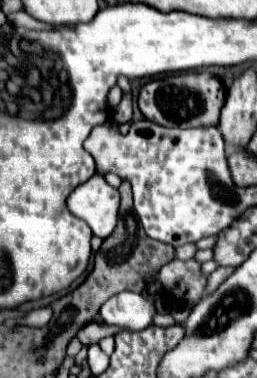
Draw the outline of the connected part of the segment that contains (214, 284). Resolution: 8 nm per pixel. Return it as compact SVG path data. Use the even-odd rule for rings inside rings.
M220 266L216 272L212 272L210 274L210 278L208 278L208 288L206 288L206 292L204 294L210 294L210 292L214 292L216 288L218 288L218 284L222 284L232 272L234 272L236 268L228 268L228 266Z

